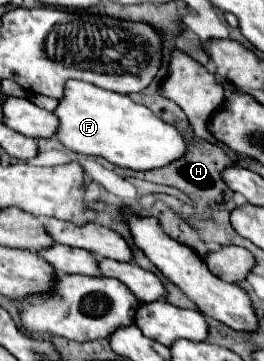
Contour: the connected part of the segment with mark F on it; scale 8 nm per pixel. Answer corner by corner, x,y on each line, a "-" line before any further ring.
68,80
54,114
60,122
56,140
62,146
78,154
100,156
120,168
160,168
184,154
184,140
172,124
162,122
146,106
132,102
128,96
114,94
88,82

